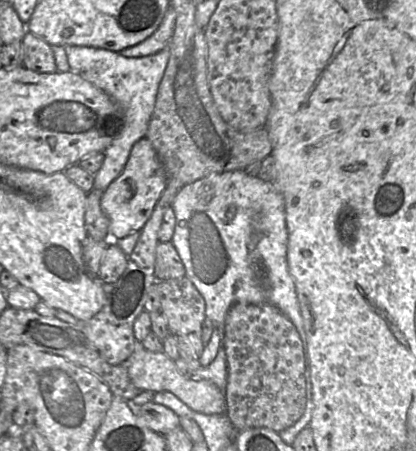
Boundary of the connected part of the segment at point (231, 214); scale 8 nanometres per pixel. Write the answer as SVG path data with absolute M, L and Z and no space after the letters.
M244 170L209 174L183 186L175 195L171 207L176 223L172 244L184 266L185 276L205 300L205 314L221 332L221 346L211 364L193 372L191 379L212 381L223 393L227 384L226 353L222 345L223 328L229 309L236 303L270 304L282 311L293 323L306 354L305 332L297 292L288 266L287 220L283 218L285 200L274 182L250 176Z

